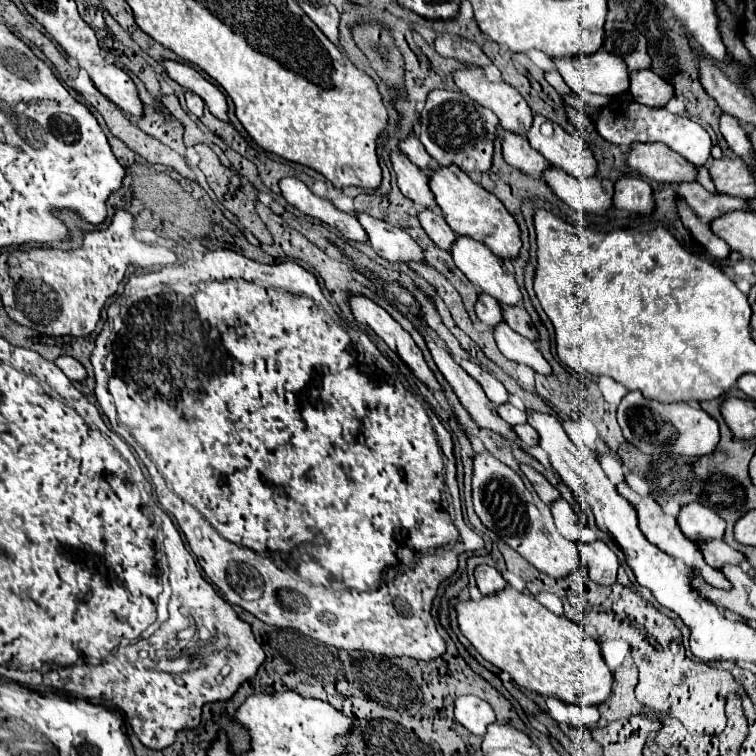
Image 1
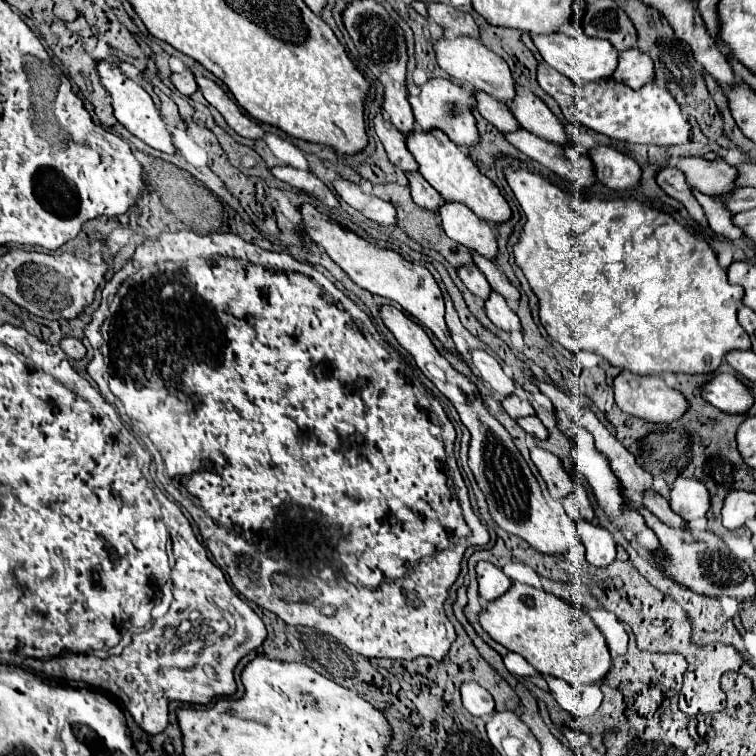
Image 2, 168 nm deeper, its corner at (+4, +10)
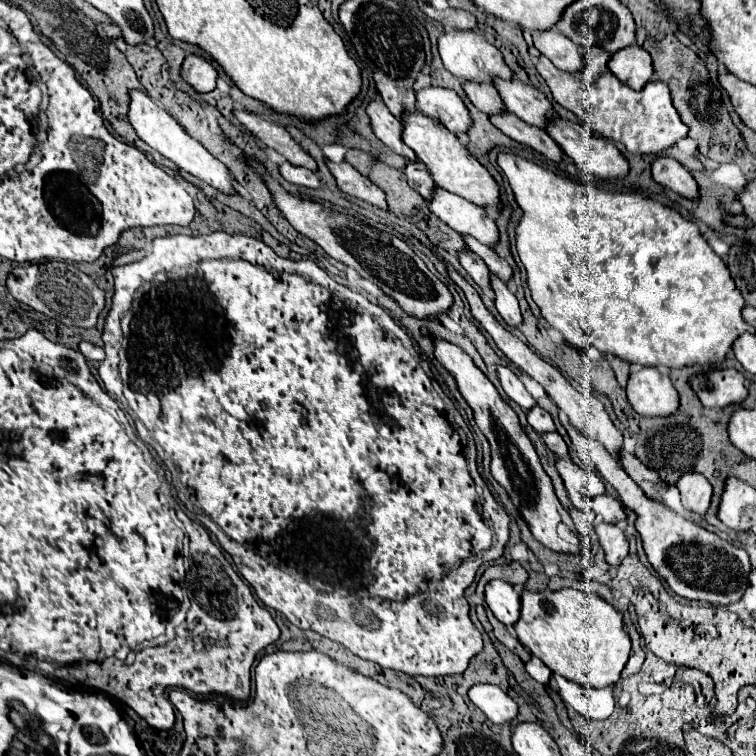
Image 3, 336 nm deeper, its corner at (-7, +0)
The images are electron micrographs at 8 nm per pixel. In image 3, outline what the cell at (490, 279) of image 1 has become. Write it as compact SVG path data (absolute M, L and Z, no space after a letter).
M434 186L428 208L434 216L438 216L444 224L460 234L470 234L488 246L494 246L498 242L498 228L482 206L476 206L440 186Z

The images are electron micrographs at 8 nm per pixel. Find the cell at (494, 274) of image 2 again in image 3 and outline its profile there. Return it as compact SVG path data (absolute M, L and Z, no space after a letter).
M464 236L464 242L466 242L466 246L468 246L472 252L476 252L476 254L486 262L486 266L490 268L490 272L494 272L496 276L500 276L504 282L510 280L512 268L510 268L508 262L502 260L490 246L478 242L474 236Z

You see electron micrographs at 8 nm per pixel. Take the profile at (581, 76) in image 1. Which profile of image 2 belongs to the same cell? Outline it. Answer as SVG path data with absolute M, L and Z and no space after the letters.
M557 32L557 34L545 34L545 36L531 36L541 58L553 66L557 72L569 76L573 82L595 82L601 78L609 78L615 68L617 68L617 56L619 52L613 48L611 42L605 42L601 38L589 38L583 32L567 34L567 32Z

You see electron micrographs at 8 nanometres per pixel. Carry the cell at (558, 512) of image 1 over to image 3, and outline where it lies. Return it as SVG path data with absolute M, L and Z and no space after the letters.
M608 494L596 496L596 498L592 498L592 506L594 506L594 512L598 516L602 516L604 522L626 520L626 510L624 510L622 502L614 496L608 496Z

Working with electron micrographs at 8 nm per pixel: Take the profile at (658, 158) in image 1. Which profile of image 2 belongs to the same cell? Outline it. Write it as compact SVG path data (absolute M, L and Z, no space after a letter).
M679 156L675 168L679 168L687 176L687 184L693 190L699 190L703 194L721 196L735 188L735 168L725 164L723 160L717 162L705 160L701 156Z

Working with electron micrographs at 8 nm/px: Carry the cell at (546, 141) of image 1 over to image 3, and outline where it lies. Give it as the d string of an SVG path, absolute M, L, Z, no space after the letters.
M498 76L492 78L492 84L498 90L504 106L510 112L514 112L516 116L520 116L522 120L526 120L532 126L546 128L548 112L550 112L552 104L538 88L528 86L528 84L520 82L518 78L502 80Z

